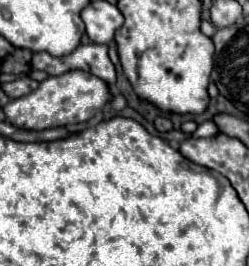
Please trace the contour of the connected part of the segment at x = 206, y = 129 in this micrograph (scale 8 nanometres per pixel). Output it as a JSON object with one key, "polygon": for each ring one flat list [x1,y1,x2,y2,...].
{"polygon":[[202,122,192,136,194,136,194,138,208,138,208,136,214,136,214,134,218,134,216,124,214,124,214,122]]}

